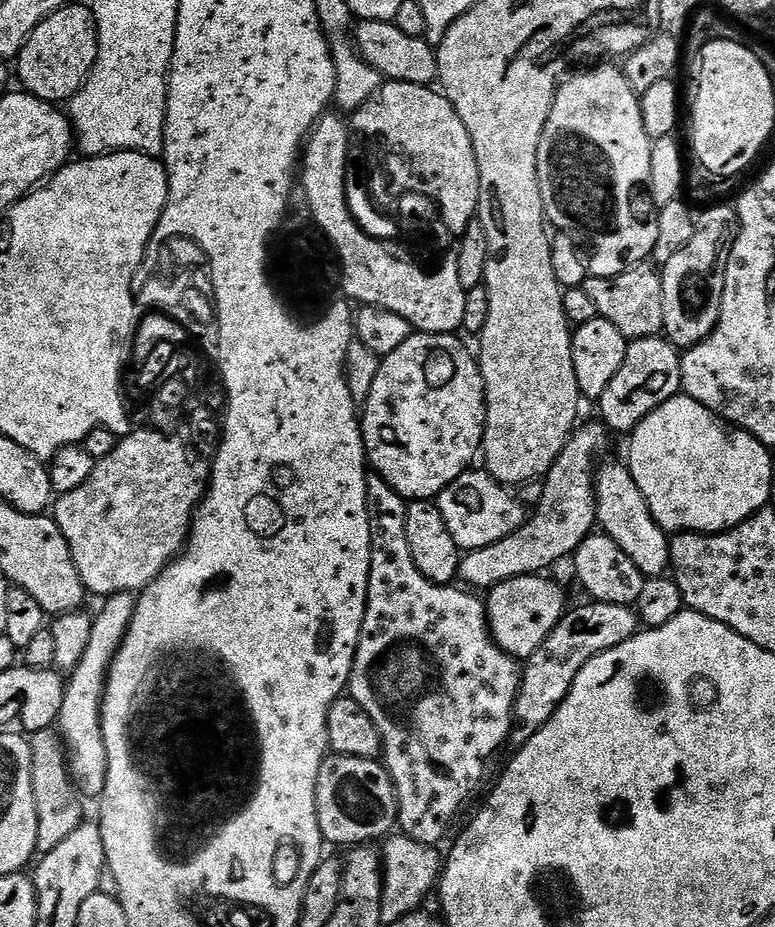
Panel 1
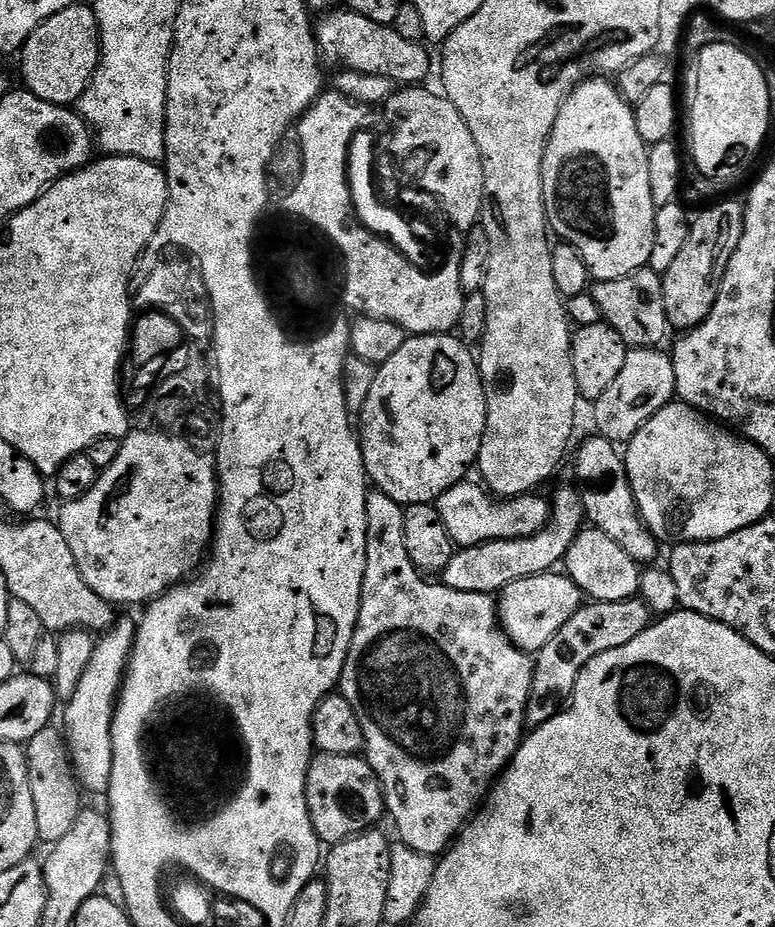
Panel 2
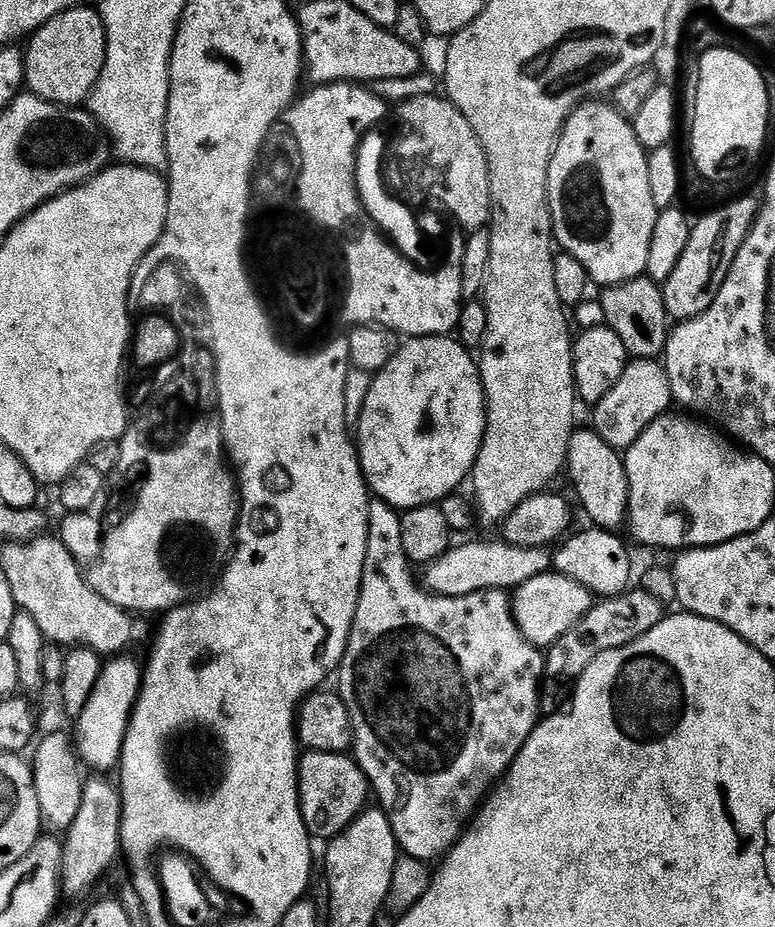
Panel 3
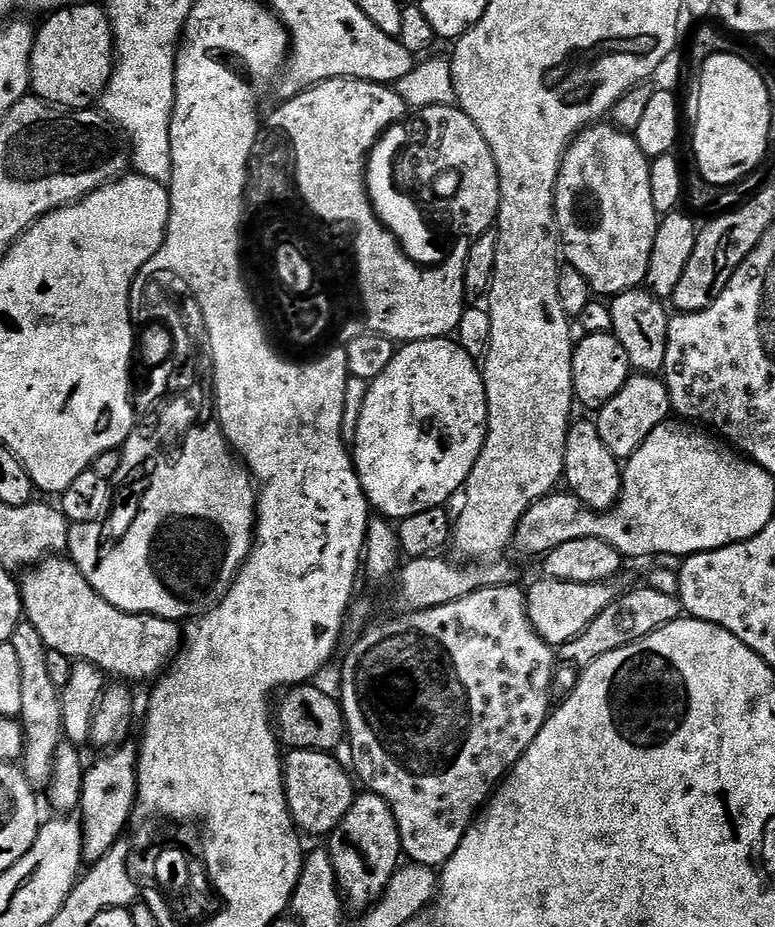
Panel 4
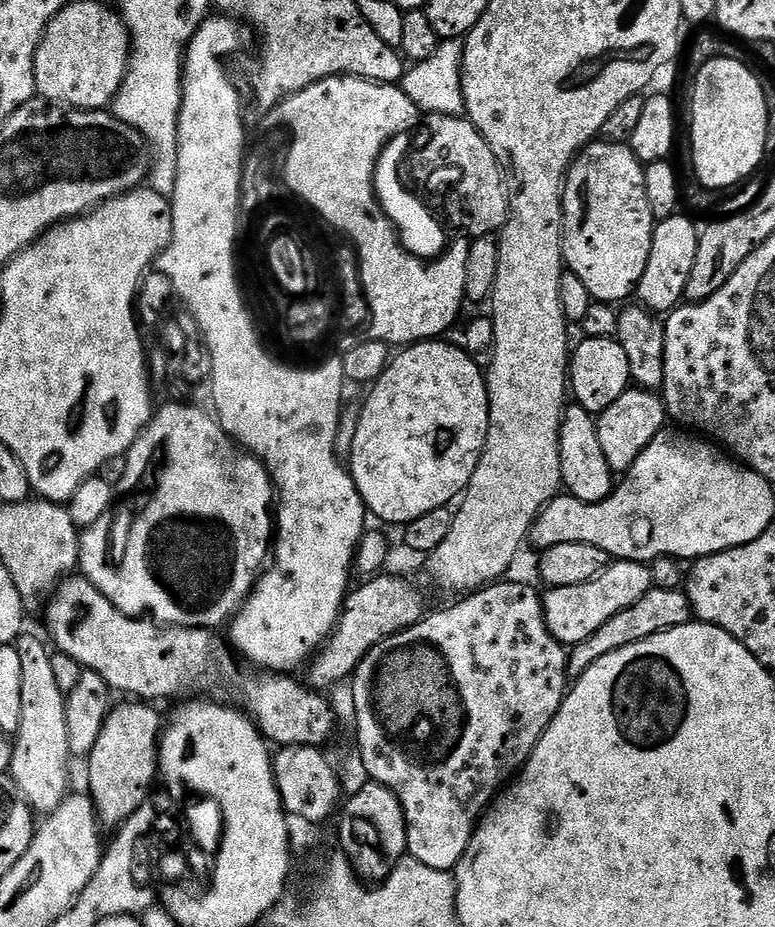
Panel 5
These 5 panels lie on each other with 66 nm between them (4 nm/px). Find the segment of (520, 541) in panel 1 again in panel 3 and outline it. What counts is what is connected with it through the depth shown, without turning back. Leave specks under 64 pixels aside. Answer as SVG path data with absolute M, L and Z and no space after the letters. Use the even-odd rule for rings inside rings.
M476 540L473 544L457 543L449 548L446 554L442 554L442 558L423 569L423 587L437 596L465 596L479 592L515 590L530 582L530 578L538 578L553 567L554 556L548 548L519 548L497 540Z

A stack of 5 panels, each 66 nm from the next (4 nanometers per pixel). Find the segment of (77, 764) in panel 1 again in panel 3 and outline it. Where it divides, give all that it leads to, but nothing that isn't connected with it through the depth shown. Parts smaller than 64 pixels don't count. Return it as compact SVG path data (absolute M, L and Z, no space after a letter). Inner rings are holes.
M120 654L109 659L102 667L98 682L87 699L86 706L76 717L76 732L74 731L74 743L77 748L77 756L88 765L106 774L119 765L121 750L124 745L125 734L128 732L128 724L132 711L137 705L140 694L140 684L143 680L143 669L140 662L136 662L130 654Z

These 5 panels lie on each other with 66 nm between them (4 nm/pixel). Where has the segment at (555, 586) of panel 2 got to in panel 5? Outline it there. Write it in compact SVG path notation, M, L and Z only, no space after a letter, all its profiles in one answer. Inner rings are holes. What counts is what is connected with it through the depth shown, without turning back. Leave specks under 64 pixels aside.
M617 560L594 577L590 582L582 582L578 586L558 586L548 588L543 593L544 617L550 634L558 643L575 646L586 642L590 634L600 630L602 626L614 618L626 606L634 606L638 598L642 598L652 589L652 569L648 564L639 564L633 560Z

